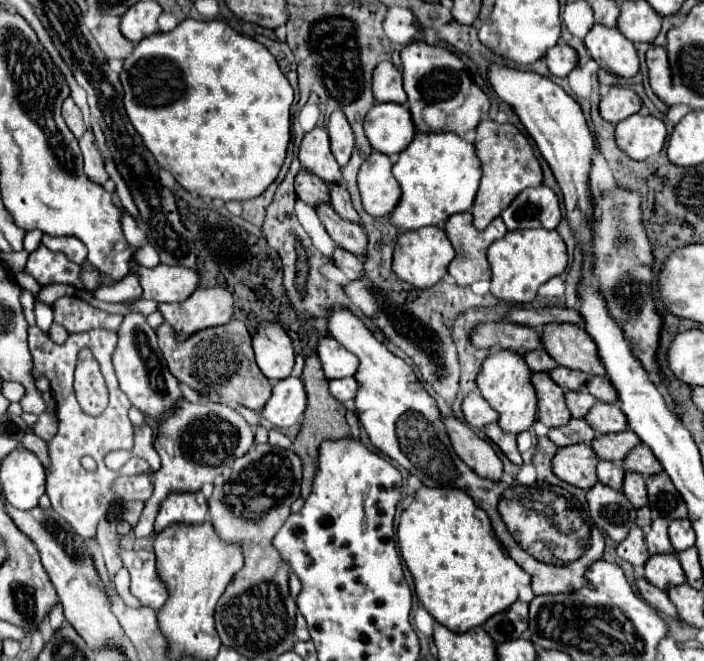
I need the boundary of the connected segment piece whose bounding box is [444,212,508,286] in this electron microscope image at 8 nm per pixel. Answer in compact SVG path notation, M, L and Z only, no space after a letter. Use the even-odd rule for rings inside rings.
M460 212L460 214L448 218L448 222L444 224L444 232L446 232L448 240L452 242L452 246L454 246L454 250L456 250L456 258L454 258L454 260L450 262L450 266L448 266L448 274L456 280L456 284L460 284L460 286L470 286L470 284L476 282L476 280L490 280L490 264L488 264L488 260L486 260L486 250L488 250L488 246L490 246L494 240L504 238L504 234L508 232L506 226L504 226L504 222L502 222L502 218L500 218L500 216L494 218L494 220L490 222L490 226L480 232L480 230L476 230L476 228L472 226L472 214L470 214L470 212Z

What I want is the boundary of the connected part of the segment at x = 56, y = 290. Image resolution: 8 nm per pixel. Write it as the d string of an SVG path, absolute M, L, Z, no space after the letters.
M50 284L50 286L44 286L42 292L40 292L40 300L46 302L48 306L52 306L52 302L56 302L60 296L74 296L76 294L76 288L72 286L66 286L66 284Z

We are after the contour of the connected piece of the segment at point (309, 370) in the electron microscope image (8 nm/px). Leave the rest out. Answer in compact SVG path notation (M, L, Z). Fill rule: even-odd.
M316 352L308 354L308 358L306 358L306 366L304 366L304 372L302 372L302 382L304 382L304 388L306 388L308 404L306 404L306 410L304 410L302 430L298 432L298 436L294 440L294 452L302 458L302 468L304 468L302 496L306 498L310 494L310 488L312 488L312 476L314 476L314 470L316 470L318 446L326 438L344 438L344 436L348 436L350 428L344 420L344 414L346 414L344 404L328 392L328 378L324 378L324 370L322 370L322 364L320 364L320 358L318 358Z

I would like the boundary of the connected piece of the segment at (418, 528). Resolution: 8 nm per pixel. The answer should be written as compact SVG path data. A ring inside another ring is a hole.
M422 488L414 502L402 512L398 522L400 554L414 578L416 596L422 606L448 630L466 632L482 624L488 616L510 608L518 600L522 586L530 584L530 576L508 556L500 540L492 532L488 514L474 504L474 500L456 488Z

